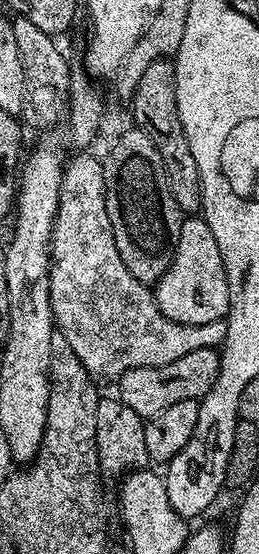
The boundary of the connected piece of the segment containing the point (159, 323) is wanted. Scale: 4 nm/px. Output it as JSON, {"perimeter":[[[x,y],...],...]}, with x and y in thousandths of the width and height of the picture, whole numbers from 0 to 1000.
{"perimeter":[[[297,276],[286,287],[278,282],[255,292],[236,318],[236,347],[228,348],[212,406],[205,408],[205,437],[189,442],[189,534],[197,536],[197,558],[205,560],[205,579],[216,596],[259,616],[259,623],[274,623],[274,630],[290,630],[290,644],[305,644],[305,652],[320,652],[336,673],[378,686],[436,684],[436,688],[452,688],[506,666],[660,659],[660,652],[691,652],[691,644],[722,644],[722,637],[753,637],[753,630],[784,630],[788,626],[849,628],[865,621],[869,603],[876,601],[876,581],[869,576],[799,579],[799,587],[707,587],[703,583],[660,579],[614,558],[602,531],[587,523],[568,522],[564,513],[537,509],[506,493],[506,486],[490,486],[490,478],[475,478],[475,464],[459,464],[459,449],[444,442],[436,408],[413,392],[402,292],[386,285],[375,289],[359,280],[328,278],[344,276]]]}

